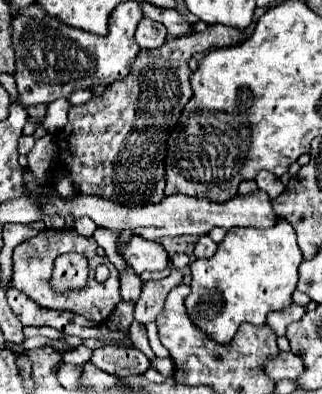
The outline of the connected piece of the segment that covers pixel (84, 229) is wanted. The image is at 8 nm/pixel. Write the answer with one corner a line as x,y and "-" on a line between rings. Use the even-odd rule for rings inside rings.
75,218
75,220
73,220
73,228
75,228
77,234
89,238
89,236
93,236
93,232
95,232
97,226
95,226
95,222
89,220
89,218

